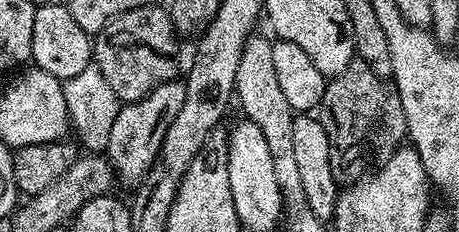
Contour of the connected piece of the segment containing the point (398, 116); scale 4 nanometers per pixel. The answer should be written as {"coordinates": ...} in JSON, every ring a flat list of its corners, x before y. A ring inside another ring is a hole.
{"coordinates":[[361,60,350,62,344,72,327,81,320,110,320,121,331,143,350,154,370,153,377,160,385,160,393,156,407,137,404,108,397,90]]}

